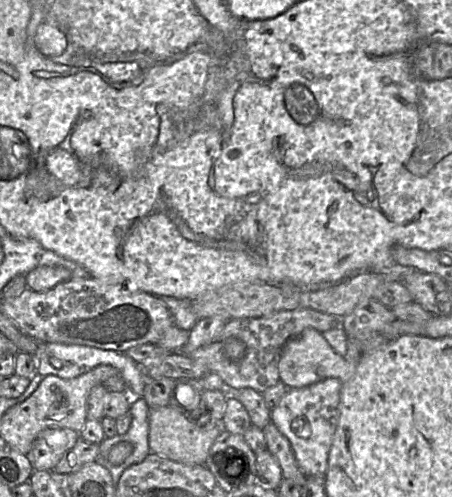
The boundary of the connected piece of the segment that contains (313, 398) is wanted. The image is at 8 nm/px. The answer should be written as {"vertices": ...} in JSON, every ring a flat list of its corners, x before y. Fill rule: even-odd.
{"vertices":[[327,378,307,387,288,389,278,406,271,410,271,421,288,438,298,467,306,477,326,474,328,455,339,420,341,387,340,379]]}

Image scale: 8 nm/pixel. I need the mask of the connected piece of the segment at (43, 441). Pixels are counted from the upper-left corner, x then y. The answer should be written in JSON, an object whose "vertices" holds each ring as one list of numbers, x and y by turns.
{"vertices":[[47,428,38,434,27,459,35,471,52,471,79,438,79,433,72,429]]}

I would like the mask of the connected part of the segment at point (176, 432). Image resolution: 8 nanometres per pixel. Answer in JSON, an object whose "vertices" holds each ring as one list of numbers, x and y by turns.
{"vertices":[[169,405,149,409,150,453,175,462,204,466,211,446,224,430,222,422,213,427,199,427,193,420,187,419]]}

